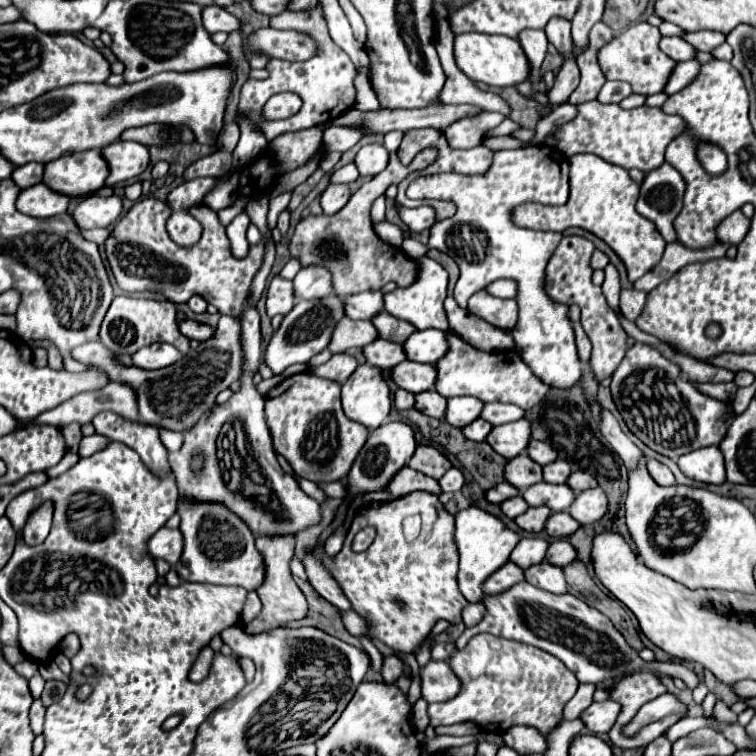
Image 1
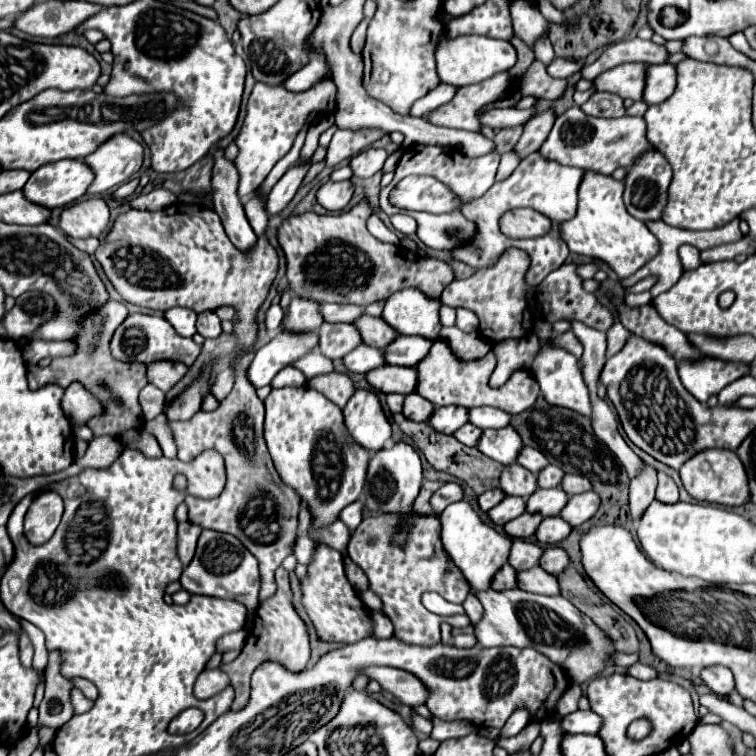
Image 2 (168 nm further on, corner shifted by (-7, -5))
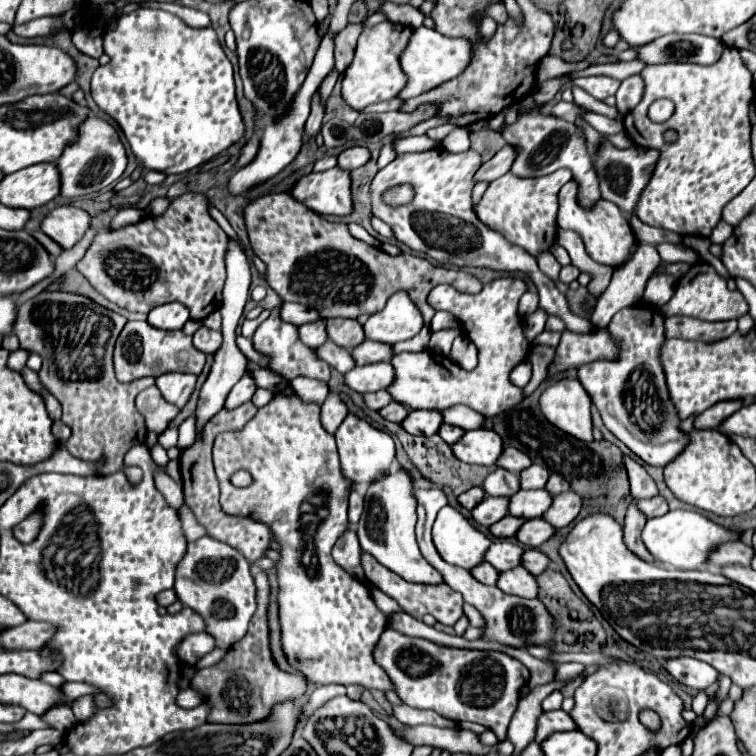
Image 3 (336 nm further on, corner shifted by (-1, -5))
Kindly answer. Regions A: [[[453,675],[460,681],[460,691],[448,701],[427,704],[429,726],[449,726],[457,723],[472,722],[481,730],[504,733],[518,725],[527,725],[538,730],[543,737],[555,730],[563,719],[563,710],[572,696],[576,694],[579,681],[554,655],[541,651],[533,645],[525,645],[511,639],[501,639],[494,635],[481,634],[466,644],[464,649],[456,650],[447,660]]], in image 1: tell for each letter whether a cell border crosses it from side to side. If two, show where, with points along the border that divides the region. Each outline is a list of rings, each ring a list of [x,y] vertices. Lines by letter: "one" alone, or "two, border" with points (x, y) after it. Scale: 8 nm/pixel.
A: one

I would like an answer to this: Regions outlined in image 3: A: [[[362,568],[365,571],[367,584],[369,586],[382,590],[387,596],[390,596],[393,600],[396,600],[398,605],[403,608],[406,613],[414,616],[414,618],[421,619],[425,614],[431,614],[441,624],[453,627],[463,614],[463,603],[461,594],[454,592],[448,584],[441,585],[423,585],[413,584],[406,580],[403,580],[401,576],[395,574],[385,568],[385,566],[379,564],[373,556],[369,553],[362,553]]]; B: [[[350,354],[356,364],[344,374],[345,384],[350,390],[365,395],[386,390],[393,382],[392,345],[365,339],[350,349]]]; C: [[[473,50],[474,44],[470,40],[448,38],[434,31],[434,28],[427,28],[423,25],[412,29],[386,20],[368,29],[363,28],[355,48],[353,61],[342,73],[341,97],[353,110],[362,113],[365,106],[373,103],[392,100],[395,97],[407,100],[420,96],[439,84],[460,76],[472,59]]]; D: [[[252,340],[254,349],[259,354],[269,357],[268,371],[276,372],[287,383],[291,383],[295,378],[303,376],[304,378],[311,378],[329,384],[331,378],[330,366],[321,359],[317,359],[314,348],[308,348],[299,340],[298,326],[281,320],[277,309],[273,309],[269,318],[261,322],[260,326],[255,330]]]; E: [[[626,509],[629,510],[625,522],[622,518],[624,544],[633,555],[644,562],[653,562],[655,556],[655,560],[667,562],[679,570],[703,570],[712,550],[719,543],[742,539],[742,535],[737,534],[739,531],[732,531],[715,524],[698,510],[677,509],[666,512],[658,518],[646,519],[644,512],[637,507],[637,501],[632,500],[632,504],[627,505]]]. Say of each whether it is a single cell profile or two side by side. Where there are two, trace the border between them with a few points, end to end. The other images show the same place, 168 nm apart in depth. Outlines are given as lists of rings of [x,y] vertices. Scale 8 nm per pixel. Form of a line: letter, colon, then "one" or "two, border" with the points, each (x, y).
A: one
B: two, border (389, 361), (376, 361), (364, 365), (355, 365)
C: two, border (412, 29), (408, 42), (399, 56), (400, 69), (405, 76), (406, 82), (396, 96)
D: one
E: two, border (647, 519), (640, 533), (640, 540), (652, 556)

